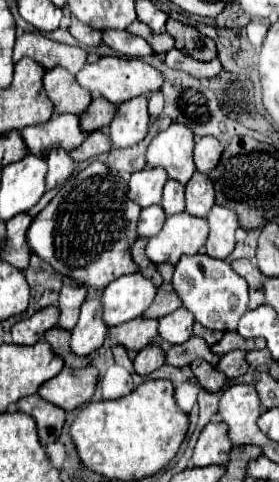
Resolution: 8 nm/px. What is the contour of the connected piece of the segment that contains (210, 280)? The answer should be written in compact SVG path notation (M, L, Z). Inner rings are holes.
M206 254L182 256L176 264L176 272L172 276L172 286L182 300L182 306L188 308L196 322L210 330L236 330L240 316L248 310L248 284L242 276L238 276L230 264L224 260L210 258Z

